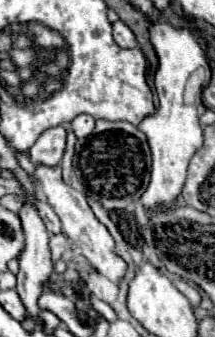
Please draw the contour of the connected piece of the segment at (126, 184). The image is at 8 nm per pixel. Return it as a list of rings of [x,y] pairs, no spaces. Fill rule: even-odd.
[[[99,119],[89,137],[77,139],[73,171],[85,195],[101,201],[105,209],[125,209],[143,195],[151,175],[151,151],[145,135],[127,121]]]

